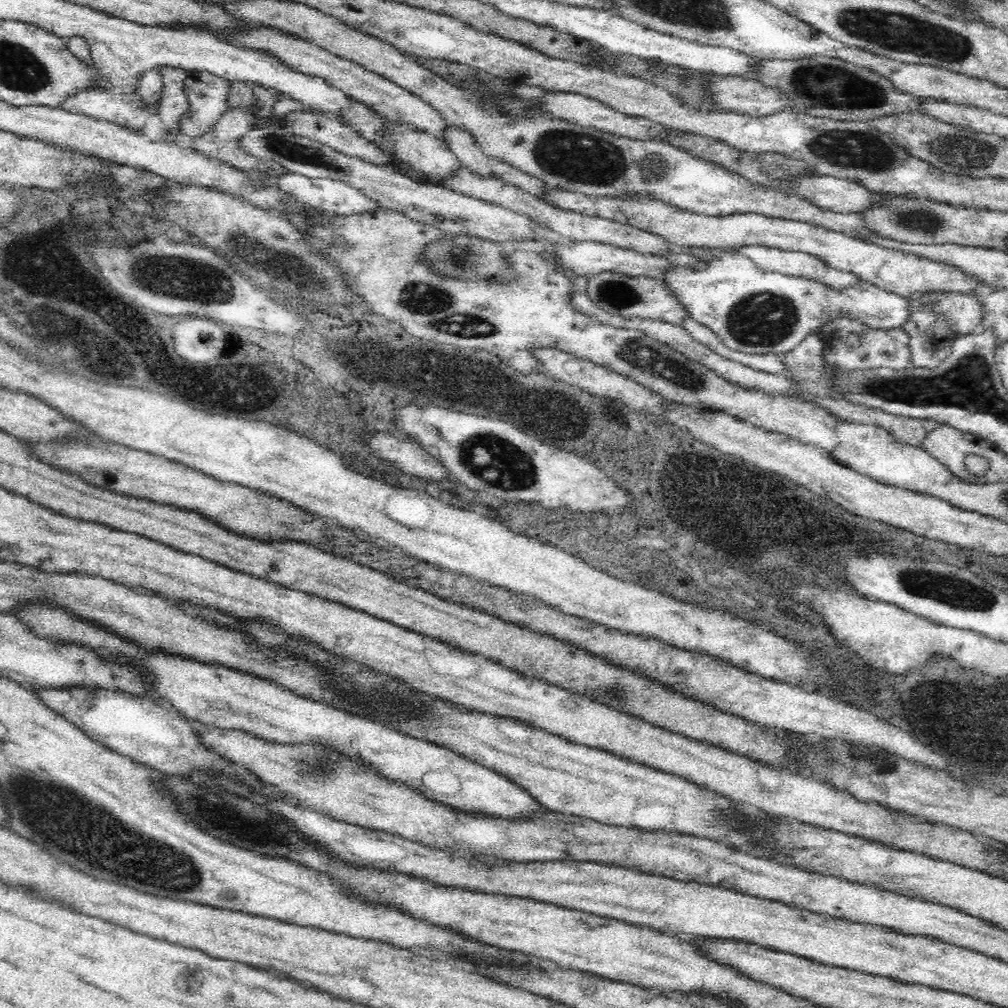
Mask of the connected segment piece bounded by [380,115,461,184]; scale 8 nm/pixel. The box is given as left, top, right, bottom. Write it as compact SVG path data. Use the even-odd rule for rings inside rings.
M381 115L380 118L381 134L384 135L384 140L393 145L395 156L412 168L421 170L430 183L439 184L440 178L450 176L460 168L461 164L456 155L446 146L444 140L436 138L435 134L424 132L414 124L407 124L407 121L387 120L387 116Z

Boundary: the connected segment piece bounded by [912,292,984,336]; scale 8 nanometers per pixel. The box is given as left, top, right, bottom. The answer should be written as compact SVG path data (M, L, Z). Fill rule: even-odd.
M945 292L916 293L912 297L924 297L936 301L935 311L946 312L951 319L951 328L959 335L972 333L980 324L984 311L972 295Z

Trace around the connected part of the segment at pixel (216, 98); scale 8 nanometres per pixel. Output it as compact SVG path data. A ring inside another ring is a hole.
M187 71L187 79L183 84L190 106L180 118L179 130L194 139L208 135L229 109L231 81L206 71Z

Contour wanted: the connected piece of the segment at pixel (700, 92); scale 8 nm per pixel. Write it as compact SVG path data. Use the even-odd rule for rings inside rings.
M638 59L644 63L644 69L636 72L636 76L676 96L684 107L700 111L730 111L730 108L723 108L715 100L716 93L712 93L714 73L656 59Z

